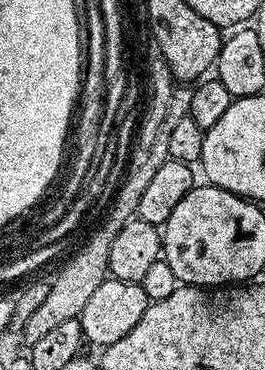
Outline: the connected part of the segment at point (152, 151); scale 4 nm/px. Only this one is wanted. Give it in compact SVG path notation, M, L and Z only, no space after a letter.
M165 133L157 137L157 145L151 143L148 149L144 150L142 157L145 158L126 175L125 182L122 183L121 190L113 201L114 213L106 219L105 226L58 271L54 281L48 282L49 290L43 303L39 303L35 311L31 311L31 319L23 322L26 346L31 347L39 343L39 339L43 339L43 335L48 335L58 323L78 320L83 307L87 307L87 299L91 299L91 294L98 289L99 283L103 283L110 276L109 259L111 243L115 243L115 235L119 235L125 222L136 214L139 199L143 199L143 191L151 184L151 179L159 172L159 167L163 167L163 163L169 160L169 156L165 153Z

